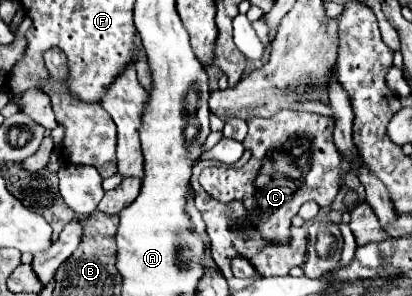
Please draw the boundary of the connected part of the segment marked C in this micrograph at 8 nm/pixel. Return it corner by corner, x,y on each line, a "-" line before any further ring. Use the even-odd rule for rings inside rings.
279,111
269,119
251,117
247,125
249,133
243,145
253,153
251,159
239,169
207,167
203,169
199,183
217,201
223,203
227,203
227,199
243,201
259,233
275,237
279,241
287,241
291,219
305,201
313,199
321,207
327,207
339,193
341,157
331,139
333,121
329,117
319,117
315,113

